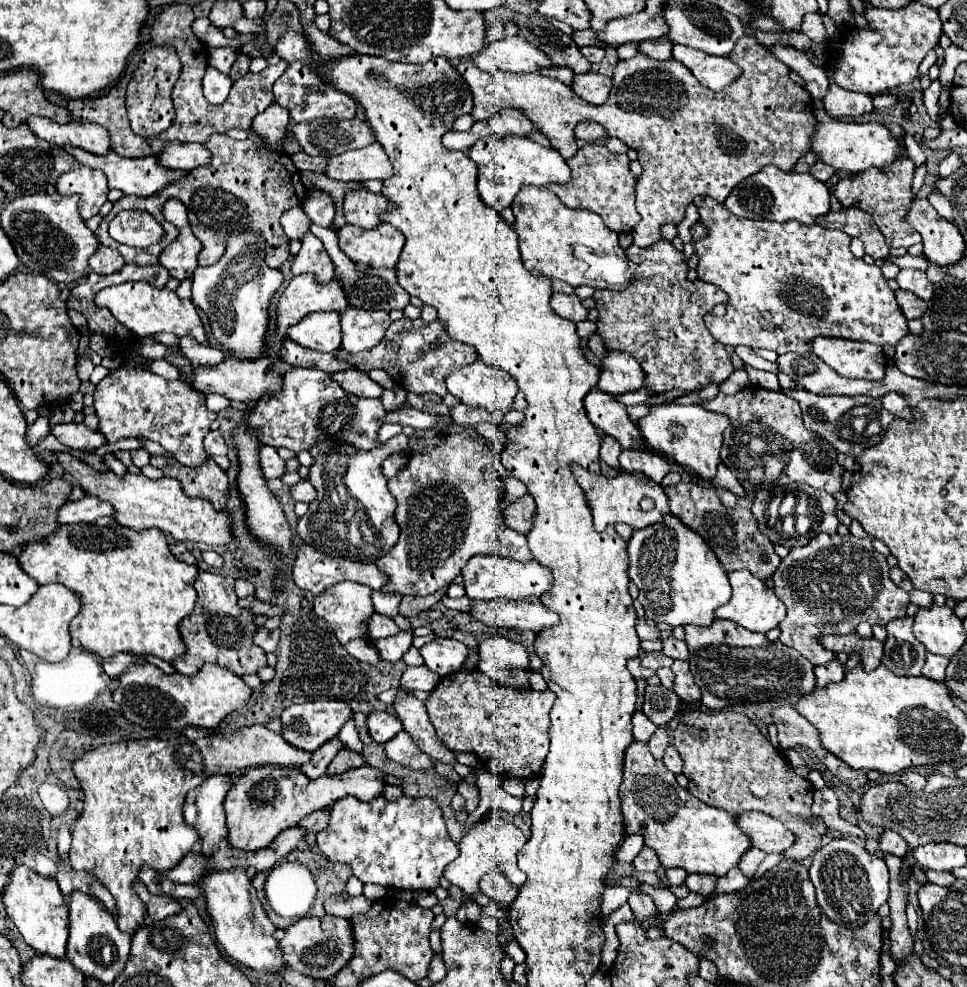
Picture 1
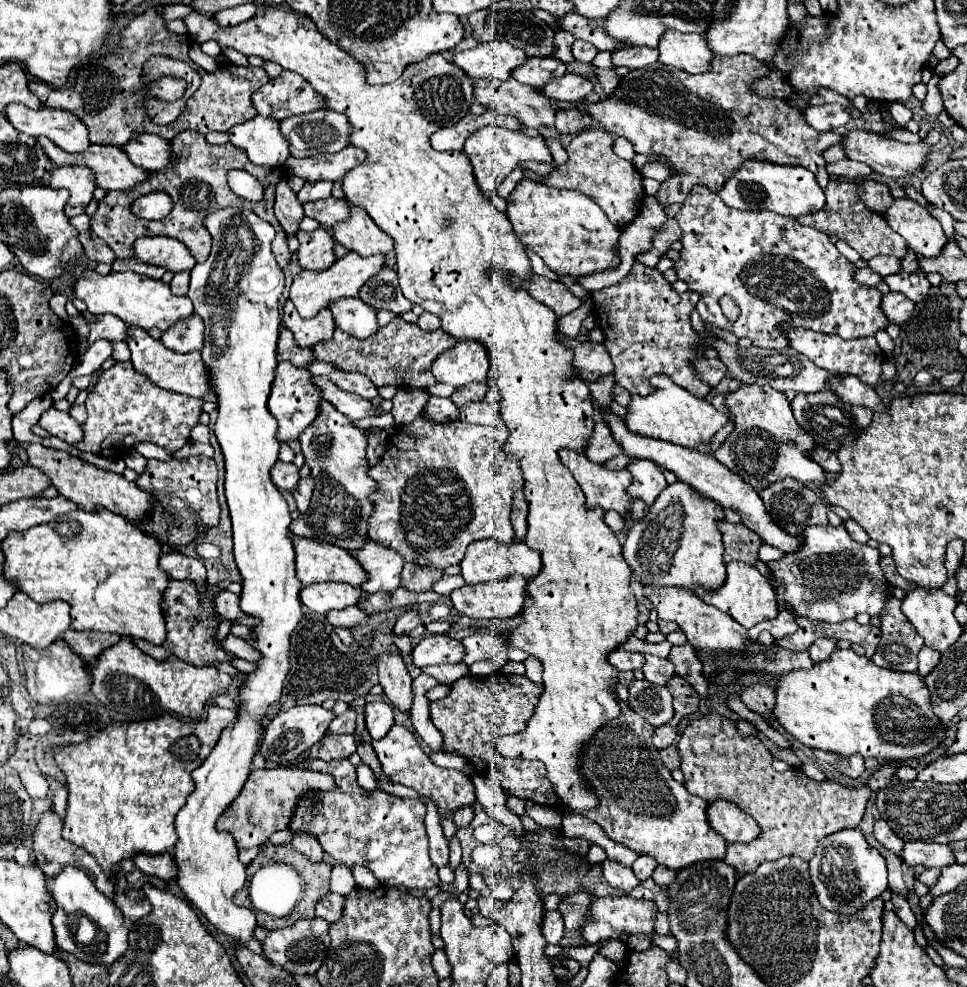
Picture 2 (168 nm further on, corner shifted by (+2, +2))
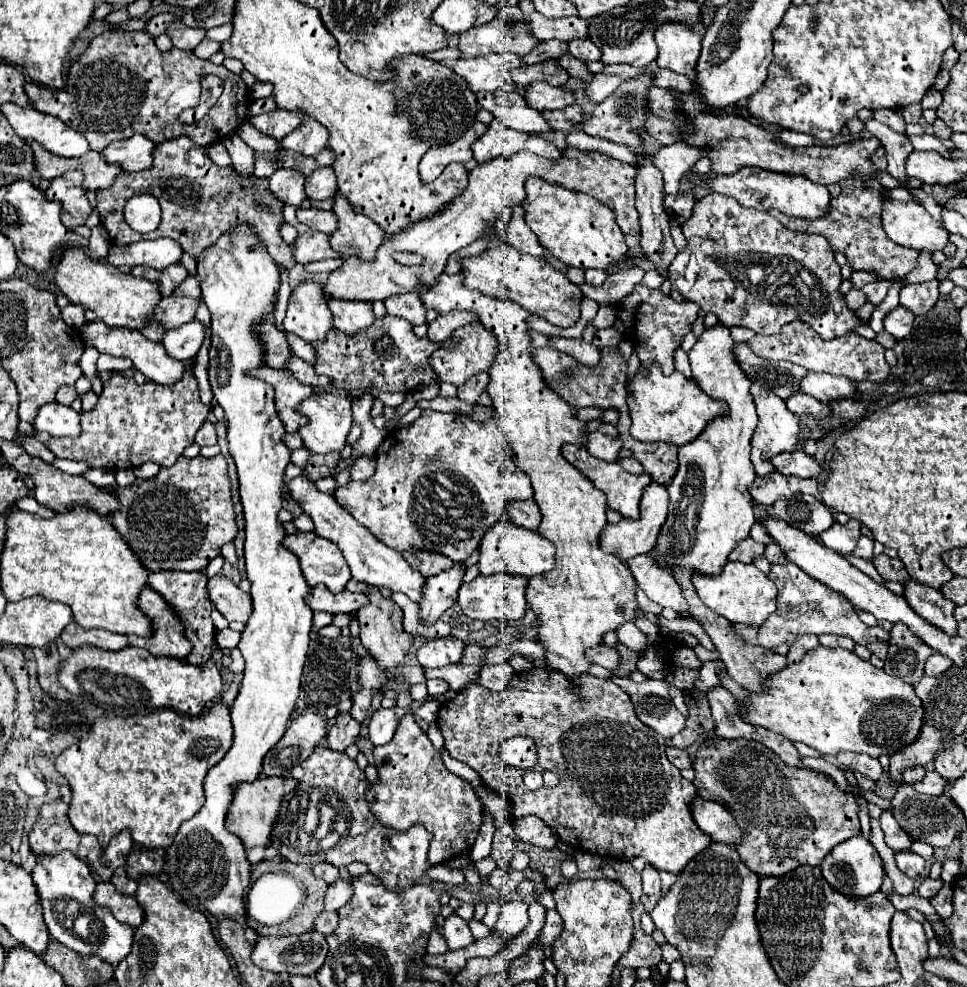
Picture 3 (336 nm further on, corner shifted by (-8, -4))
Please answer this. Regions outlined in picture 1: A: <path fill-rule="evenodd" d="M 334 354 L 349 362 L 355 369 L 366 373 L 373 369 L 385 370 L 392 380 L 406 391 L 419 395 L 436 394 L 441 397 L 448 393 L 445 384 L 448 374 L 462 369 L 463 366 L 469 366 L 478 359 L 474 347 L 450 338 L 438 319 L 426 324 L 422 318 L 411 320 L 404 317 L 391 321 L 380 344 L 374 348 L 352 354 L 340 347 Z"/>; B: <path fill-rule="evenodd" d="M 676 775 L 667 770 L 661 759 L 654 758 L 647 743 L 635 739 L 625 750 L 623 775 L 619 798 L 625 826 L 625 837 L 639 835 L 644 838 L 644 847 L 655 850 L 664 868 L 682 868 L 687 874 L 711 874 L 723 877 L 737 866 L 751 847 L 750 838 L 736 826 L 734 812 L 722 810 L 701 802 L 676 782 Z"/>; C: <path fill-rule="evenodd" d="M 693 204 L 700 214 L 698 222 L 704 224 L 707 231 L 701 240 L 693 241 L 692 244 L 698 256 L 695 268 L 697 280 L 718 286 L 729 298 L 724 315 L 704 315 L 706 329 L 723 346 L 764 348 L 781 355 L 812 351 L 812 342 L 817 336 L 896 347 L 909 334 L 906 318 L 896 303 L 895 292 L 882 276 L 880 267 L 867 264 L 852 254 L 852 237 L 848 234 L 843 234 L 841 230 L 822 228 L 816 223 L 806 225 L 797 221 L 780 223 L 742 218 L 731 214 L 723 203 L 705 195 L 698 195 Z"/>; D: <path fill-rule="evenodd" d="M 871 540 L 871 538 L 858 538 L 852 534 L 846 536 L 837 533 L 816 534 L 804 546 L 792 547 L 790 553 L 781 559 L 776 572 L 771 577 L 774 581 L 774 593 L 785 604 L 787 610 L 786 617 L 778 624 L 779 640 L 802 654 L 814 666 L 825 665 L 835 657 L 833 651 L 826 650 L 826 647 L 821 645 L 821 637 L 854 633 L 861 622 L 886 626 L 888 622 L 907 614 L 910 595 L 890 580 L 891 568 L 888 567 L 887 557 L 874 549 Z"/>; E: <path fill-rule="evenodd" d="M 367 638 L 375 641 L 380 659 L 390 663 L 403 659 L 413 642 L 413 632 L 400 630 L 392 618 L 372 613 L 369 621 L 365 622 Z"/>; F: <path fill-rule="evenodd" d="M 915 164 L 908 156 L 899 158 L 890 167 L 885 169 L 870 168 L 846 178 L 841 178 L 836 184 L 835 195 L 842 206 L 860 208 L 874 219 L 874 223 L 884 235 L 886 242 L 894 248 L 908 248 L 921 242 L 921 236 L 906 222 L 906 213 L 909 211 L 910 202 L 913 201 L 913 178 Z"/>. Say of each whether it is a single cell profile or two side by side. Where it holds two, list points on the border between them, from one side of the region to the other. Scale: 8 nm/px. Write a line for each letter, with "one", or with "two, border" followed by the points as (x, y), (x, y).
A: one
B: one
C: one
D: one
E: two, border (400, 631), (387, 637), (375, 641)
F: one

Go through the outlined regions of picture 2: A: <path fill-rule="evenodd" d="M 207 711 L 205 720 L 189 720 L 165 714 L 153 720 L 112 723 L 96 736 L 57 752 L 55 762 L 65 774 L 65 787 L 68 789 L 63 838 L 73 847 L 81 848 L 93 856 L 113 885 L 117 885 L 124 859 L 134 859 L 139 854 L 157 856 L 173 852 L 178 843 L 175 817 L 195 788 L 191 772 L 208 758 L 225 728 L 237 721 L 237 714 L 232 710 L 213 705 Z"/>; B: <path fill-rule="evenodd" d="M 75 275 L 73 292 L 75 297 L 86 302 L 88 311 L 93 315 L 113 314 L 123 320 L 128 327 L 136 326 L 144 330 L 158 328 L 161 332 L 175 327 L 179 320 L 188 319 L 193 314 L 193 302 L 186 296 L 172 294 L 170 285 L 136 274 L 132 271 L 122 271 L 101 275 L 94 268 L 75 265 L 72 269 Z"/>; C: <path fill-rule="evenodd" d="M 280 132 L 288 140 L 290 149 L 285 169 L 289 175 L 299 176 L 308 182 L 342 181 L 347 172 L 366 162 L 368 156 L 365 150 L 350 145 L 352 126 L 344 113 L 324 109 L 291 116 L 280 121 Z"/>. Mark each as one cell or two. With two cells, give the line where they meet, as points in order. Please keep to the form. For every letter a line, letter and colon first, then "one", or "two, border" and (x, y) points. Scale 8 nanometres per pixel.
A: one
B: one
C: two, border (349, 145), (335, 153), (316, 154), (306, 157), (290, 155)

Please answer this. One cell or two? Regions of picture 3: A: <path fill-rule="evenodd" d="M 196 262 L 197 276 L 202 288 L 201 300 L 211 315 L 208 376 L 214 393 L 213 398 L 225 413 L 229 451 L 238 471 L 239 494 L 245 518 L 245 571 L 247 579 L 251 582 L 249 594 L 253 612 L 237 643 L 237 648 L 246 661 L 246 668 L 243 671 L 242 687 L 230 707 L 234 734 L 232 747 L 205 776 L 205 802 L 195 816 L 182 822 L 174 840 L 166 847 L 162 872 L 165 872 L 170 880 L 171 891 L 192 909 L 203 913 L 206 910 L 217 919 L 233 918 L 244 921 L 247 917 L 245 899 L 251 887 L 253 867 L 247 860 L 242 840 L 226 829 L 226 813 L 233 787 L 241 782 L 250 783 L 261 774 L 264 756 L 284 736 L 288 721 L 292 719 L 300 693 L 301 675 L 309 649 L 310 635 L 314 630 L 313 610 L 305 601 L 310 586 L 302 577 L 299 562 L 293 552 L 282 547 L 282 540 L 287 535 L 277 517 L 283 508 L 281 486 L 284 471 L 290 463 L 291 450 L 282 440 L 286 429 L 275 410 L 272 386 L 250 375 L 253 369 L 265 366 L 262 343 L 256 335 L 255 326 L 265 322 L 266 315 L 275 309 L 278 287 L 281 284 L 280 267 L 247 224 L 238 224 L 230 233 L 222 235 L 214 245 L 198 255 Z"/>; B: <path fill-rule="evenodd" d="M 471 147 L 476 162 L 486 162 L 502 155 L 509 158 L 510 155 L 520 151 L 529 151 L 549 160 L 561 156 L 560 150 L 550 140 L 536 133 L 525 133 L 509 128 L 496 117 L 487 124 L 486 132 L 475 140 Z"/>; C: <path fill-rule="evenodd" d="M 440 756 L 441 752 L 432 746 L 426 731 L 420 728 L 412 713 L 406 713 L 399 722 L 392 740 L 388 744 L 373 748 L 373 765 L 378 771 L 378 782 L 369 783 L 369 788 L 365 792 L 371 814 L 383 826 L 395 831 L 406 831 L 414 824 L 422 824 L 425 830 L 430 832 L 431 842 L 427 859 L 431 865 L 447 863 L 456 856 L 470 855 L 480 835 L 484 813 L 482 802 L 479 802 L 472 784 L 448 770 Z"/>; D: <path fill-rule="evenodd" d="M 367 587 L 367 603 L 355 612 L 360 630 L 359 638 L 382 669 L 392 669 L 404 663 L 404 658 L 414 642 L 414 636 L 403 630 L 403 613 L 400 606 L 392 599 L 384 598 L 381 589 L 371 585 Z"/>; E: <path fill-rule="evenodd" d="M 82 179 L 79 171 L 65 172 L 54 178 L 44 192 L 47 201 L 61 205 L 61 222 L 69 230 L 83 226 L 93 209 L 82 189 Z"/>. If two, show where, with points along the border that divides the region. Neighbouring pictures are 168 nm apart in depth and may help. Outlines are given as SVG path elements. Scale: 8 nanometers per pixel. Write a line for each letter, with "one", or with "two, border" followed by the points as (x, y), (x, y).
A: one
B: one
C: one
D: one
E: one

